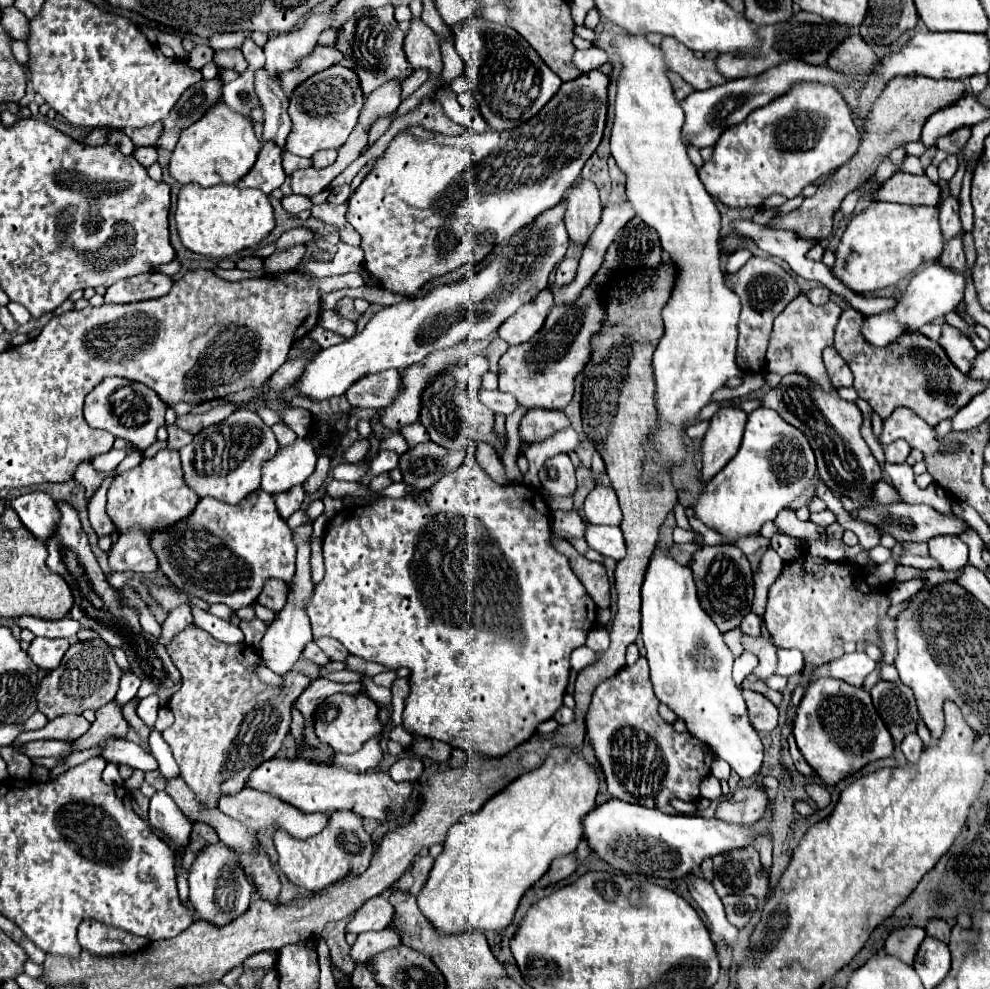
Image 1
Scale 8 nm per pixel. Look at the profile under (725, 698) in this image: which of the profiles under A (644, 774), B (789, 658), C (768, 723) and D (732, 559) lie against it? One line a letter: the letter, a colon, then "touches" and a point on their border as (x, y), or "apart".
A: touches (650, 681)
B: apart
C: touches (747, 712)
D: touches (700, 602)

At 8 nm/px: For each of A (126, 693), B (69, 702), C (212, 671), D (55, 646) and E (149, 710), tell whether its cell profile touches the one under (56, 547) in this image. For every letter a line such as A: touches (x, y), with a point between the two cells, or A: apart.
A: touches (139, 682)
B: touches (104, 639)
C: touches (178, 671)
D: apart
E: touches (156, 695)

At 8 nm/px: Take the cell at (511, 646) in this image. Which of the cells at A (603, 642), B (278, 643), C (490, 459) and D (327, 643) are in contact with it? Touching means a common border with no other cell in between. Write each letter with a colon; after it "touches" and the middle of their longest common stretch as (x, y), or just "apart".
A: touches (588, 633)
B: touches (308, 614)
C: touches (488, 475)
D: touches (336, 639)

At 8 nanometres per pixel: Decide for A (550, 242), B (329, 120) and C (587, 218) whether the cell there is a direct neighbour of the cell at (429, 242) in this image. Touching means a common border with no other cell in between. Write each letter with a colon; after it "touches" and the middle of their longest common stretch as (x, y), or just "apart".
A: touches (525, 224)
B: apart
C: touches (570, 187)

